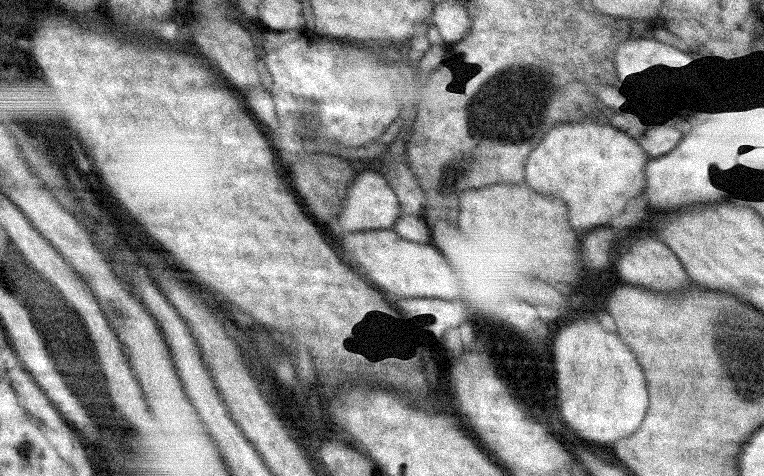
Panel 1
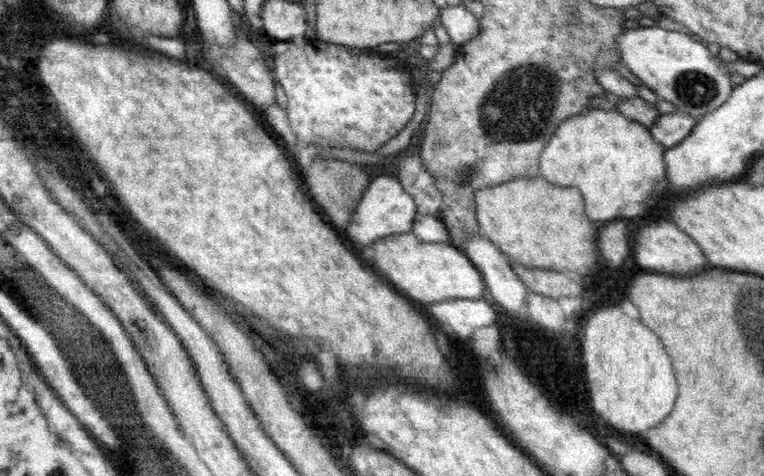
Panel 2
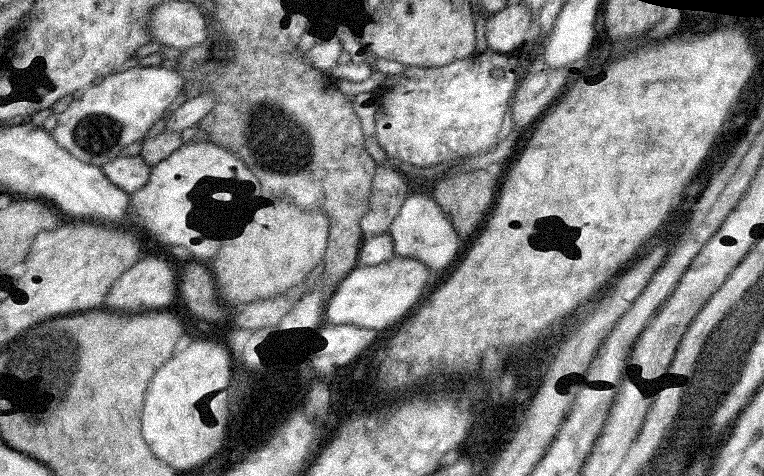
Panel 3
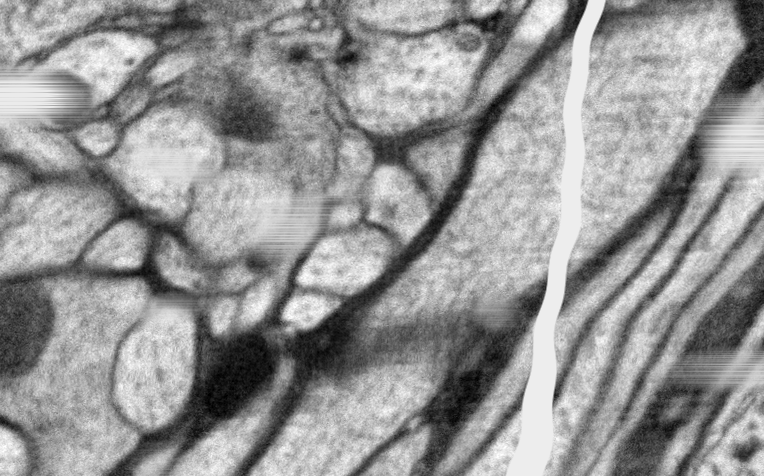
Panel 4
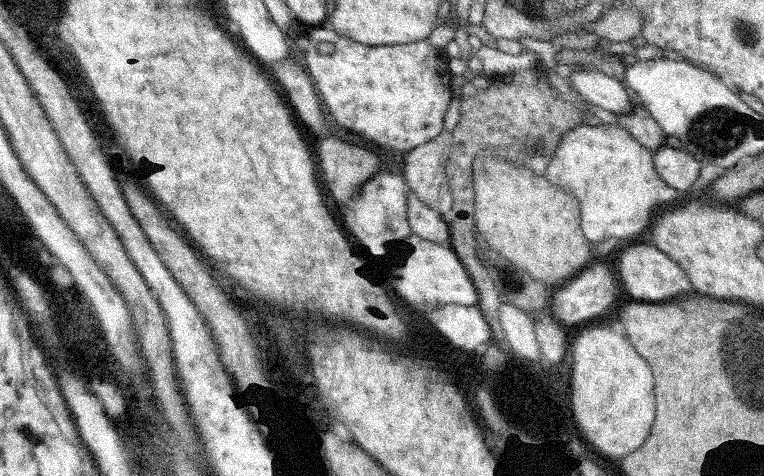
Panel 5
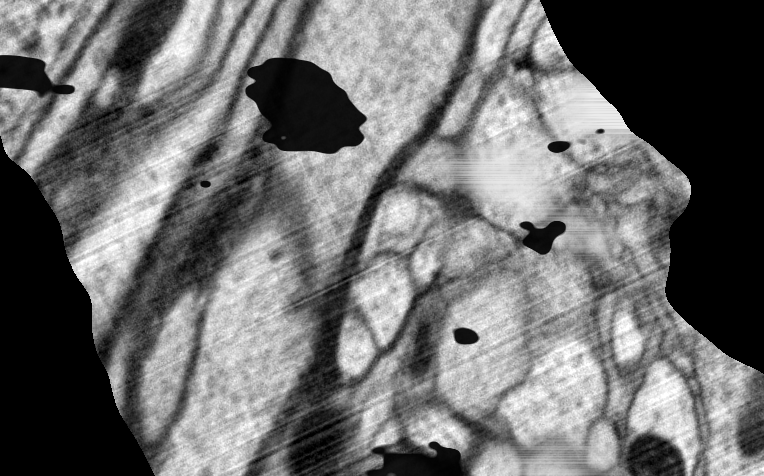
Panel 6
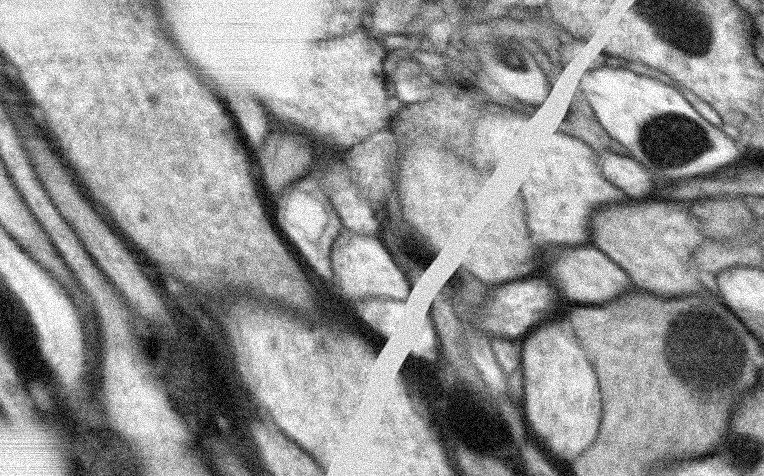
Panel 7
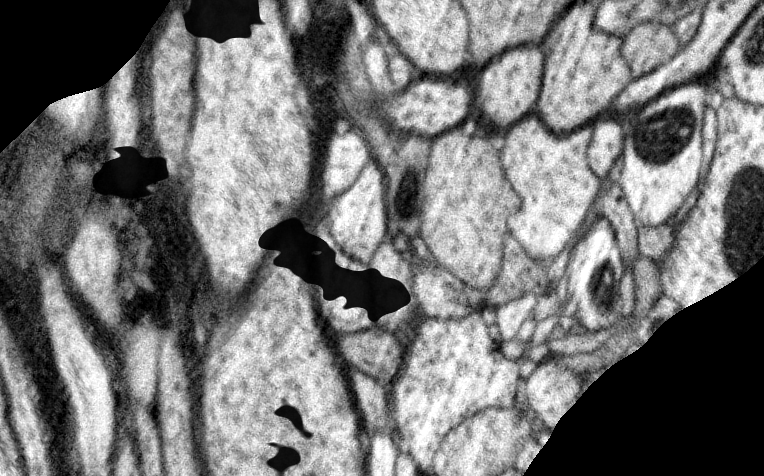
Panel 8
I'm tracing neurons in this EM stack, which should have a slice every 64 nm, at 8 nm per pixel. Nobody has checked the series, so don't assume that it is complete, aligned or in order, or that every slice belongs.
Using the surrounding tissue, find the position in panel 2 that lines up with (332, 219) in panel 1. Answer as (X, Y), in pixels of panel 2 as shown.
(351, 227)

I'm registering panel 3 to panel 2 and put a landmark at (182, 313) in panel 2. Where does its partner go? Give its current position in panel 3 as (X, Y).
(627, 319)

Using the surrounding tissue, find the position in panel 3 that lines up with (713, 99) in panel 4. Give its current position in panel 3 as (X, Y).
(722, 120)

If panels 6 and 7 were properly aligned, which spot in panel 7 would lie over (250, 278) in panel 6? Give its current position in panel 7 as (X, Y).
(280, 376)

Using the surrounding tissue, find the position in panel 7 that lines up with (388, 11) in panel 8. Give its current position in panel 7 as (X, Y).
(538, 409)

